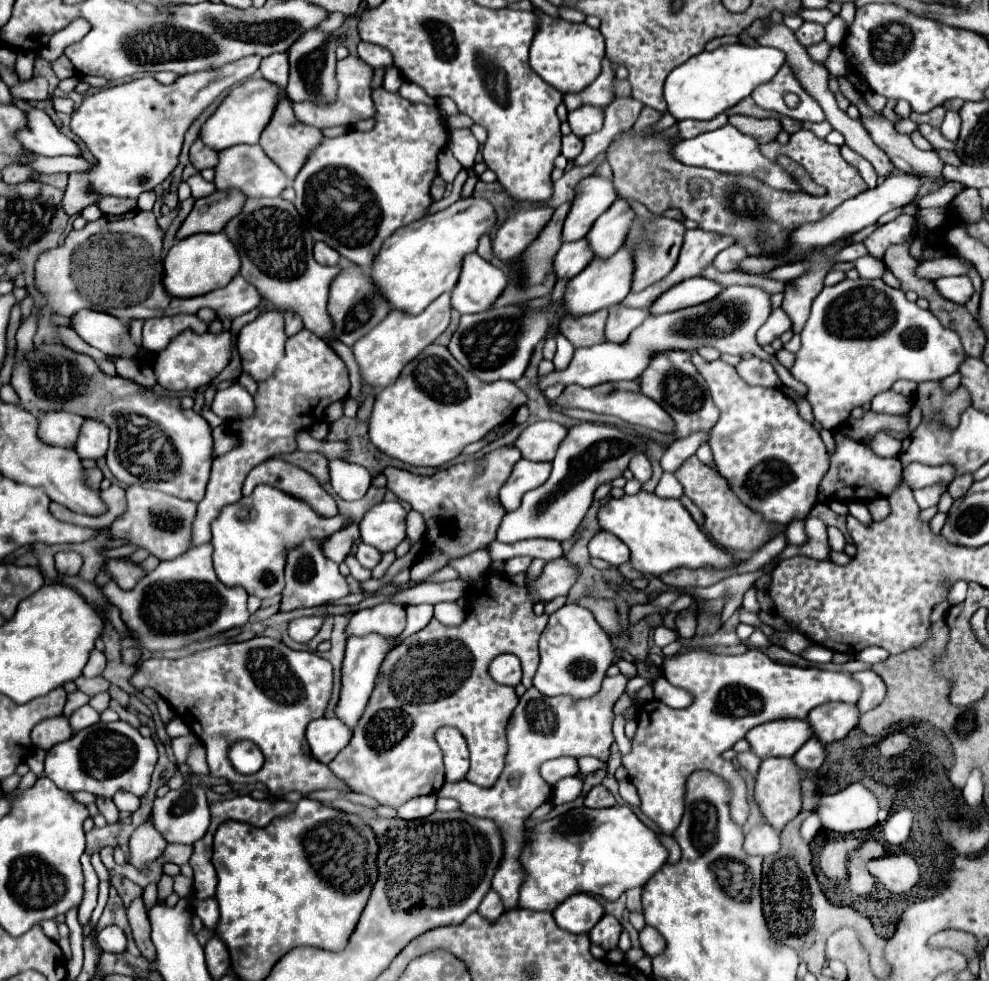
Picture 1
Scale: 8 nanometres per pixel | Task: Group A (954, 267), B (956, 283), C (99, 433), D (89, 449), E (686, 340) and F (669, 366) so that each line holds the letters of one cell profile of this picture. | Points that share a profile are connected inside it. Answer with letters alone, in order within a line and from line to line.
A
B
C D
E
F

